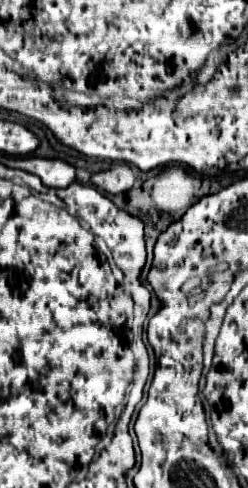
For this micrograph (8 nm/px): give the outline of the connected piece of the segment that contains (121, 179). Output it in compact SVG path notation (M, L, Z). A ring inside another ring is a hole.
M112 163L110 169L94 173L90 177L90 181L94 183L94 187L98 187L110 195L118 195L118 193L132 189L136 177L134 177L132 167L128 167L126 163Z

